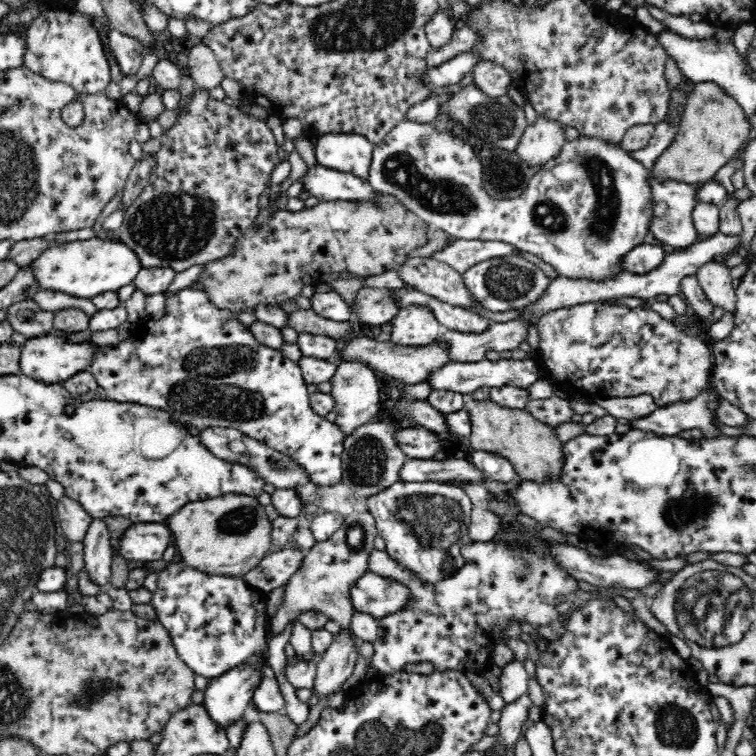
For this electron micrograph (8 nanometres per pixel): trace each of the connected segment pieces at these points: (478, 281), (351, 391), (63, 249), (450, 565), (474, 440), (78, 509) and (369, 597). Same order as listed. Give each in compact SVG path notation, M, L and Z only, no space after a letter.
M506 255L482 260L463 272L462 278L466 287L470 289L470 295L478 301L480 306L492 312L521 310L524 306L540 300L551 282L551 279L536 264L520 255Z
M344 360L337 366L330 384L332 385L330 394L334 397L333 411L336 412L335 423L344 436L350 436L358 426L368 424L376 419L376 413L380 408L380 390L374 369L370 365L358 360Z
M93 237L48 248L32 264L24 267L32 269L40 289L91 299L102 292L117 291L130 284L143 266L134 250L121 241Z
M403 482L392 484L378 495L365 498L367 509L374 521L378 534L385 542L385 551L403 568L417 574L418 579L426 585L436 585L445 580L454 571L462 568L464 557L461 550L470 541L472 504L461 484L455 482Z
M466 397L464 409L468 411L472 430L470 442L476 451L490 452L506 458L522 481L554 481L562 477L565 455L563 443L553 428L536 420L524 409L504 408L488 400Z
M64 496L55 502L55 513L58 515L58 522L60 522L64 536L71 543L82 542L93 520L90 514L82 509L82 505Z
M366 571L350 590L354 610L368 613L375 619L400 612L411 598L410 588L396 580L387 580Z

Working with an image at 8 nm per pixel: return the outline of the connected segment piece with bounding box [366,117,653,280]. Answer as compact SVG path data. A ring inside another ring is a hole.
M404 118L402 122L392 127L381 143L373 145L372 160L370 160L370 172L366 180L370 186L378 193L395 196L410 212L413 212L420 220L423 220L431 232L444 230L449 236L456 239L497 241L514 246L518 251L528 252L538 256L540 260L554 266L557 276L565 276L574 280L604 280L614 274L622 272L622 258L632 252L634 248L644 244L644 238L649 231L649 222L653 217L653 204L651 202L651 190L649 187L649 176L651 172L646 170L643 164L634 160L628 151L621 148L619 144L608 144L605 140L600 140L597 136L581 136L576 140L566 140L558 156L554 156L546 161L544 165L536 169L536 174L530 179L530 184L526 186L484 186L483 164L478 158L478 153L470 144L466 144L456 134L448 129L436 128L434 121L418 123L411 122Z

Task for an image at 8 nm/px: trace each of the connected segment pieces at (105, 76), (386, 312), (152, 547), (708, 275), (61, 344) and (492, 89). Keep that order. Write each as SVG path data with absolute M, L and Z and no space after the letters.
M46 10L23 33L26 40L24 66L50 81L61 82L82 94L102 93L110 84L110 64L102 40L92 22L74 10Z
M362 287L355 295L356 305L350 307L352 322L370 325L390 323L398 314L398 304L390 297L390 290Z
M134 523L112 548L126 562L152 562L162 559L170 540L171 532L165 523Z
M719 261L704 263L695 272L702 290L714 306L720 306L725 311L734 312L737 296L732 287L731 268Z
M51 334L27 339L20 346L20 372L22 375L29 376L46 384L63 383L70 376L89 370L90 364L94 360L96 346L97 344L91 340L67 343L64 337L56 337Z
M480 59L473 67L472 82L491 97L506 95L514 79L498 63Z

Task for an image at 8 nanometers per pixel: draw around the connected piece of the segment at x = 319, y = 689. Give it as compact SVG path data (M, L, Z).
M340 630L334 635L334 642L318 656L313 692L317 697L332 696L342 689L342 684L352 676L358 655L353 640Z

